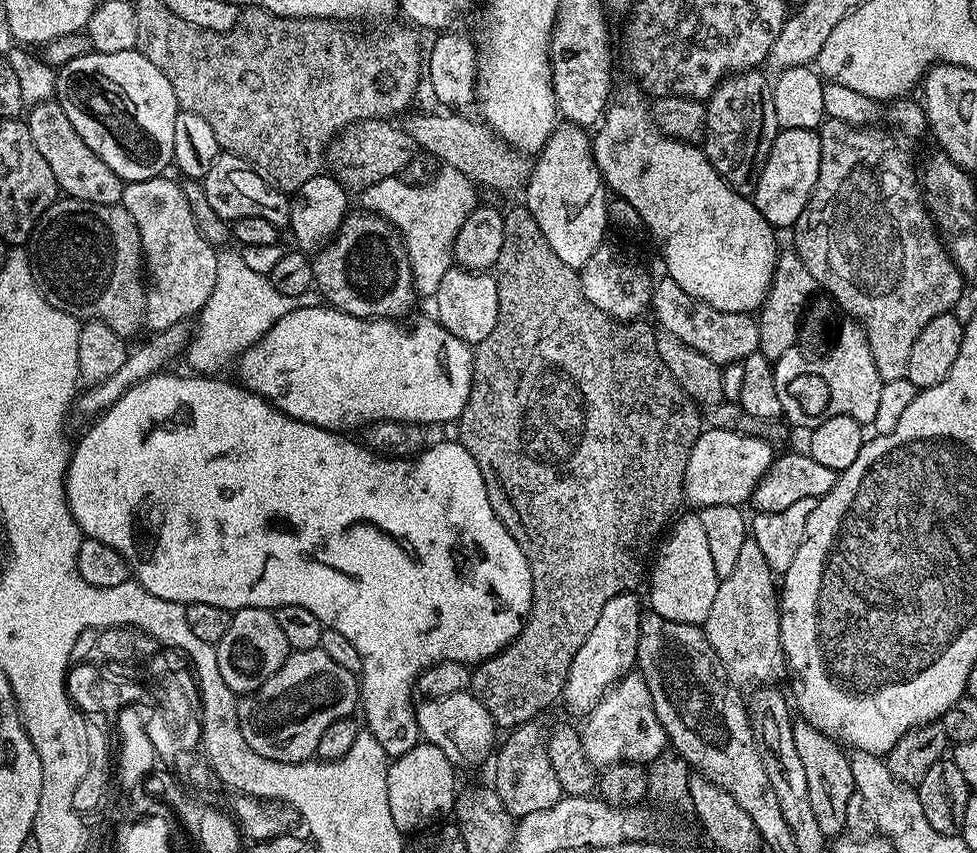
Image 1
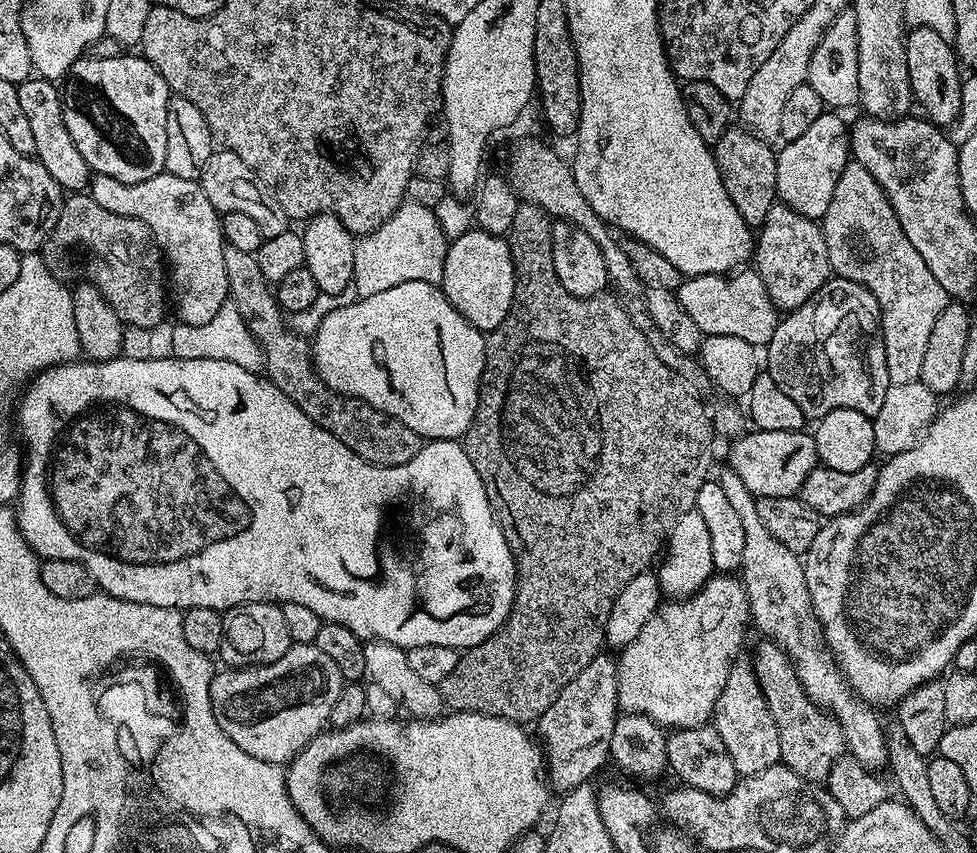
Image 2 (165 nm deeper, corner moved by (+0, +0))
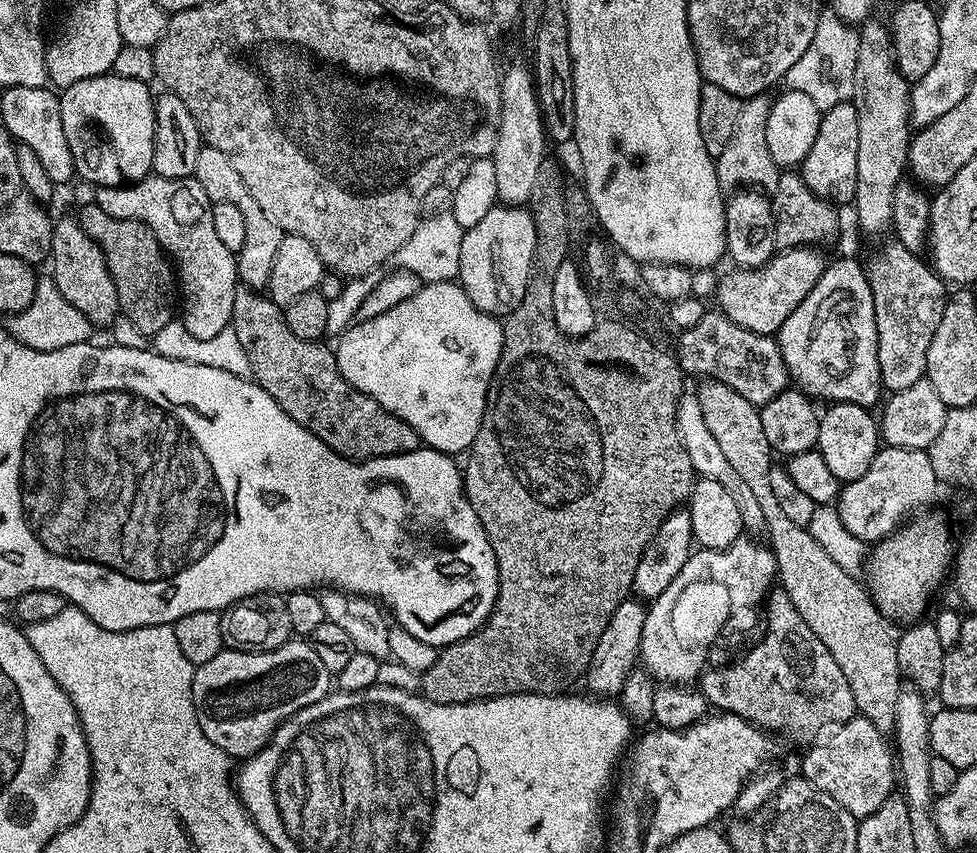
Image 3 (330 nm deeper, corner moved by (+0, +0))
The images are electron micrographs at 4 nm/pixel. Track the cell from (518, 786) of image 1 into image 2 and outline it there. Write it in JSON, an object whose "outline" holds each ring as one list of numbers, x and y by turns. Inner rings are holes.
{"outline":[[607,654,595,656,554,698,550,710,540,715,539,743,546,757,546,776,551,787,563,794,589,783,592,775,610,760,610,737,614,734,614,722,618,715,618,670,617,661]]}

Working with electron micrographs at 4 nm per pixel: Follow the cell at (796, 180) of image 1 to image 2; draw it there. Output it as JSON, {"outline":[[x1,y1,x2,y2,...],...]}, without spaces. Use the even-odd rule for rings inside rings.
{"outline":[[824,110,798,138,785,143,784,149,776,152,776,194,779,203,814,221,819,221,826,214,830,198,834,198,834,186,838,186,838,178,850,162,850,124,840,116,843,115,839,111]]}

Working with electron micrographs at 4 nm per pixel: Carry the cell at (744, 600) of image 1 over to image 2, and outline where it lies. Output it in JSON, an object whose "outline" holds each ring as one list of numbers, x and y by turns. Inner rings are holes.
{"outline":[[737,658,732,661,732,668,728,671,726,684,722,686,722,694,710,723,718,730,718,738,726,742,726,750,730,750,730,758,740,776,753,776,780,763,778,726,774,722,774,714,770,714,766,706,766,698,752,671,751,659]]}

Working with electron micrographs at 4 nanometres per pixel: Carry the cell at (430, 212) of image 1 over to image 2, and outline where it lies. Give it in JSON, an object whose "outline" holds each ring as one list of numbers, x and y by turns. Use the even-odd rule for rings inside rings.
{"outline":[[405,201,381,227,369,232,355,241,354,268,352,276,352,288,358,298,370,297,373,294,382,294,384,290,390,290,393,286,402,285,403,282,428,281,439,285,442,274,445,272,445,258,448,253,449,241,436,218,433,209]]}

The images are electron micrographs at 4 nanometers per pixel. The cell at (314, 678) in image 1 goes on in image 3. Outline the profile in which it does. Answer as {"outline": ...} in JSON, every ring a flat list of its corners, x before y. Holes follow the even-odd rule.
{"outline":[[293,638,288,643,283,644,281,648,275,648,269,652,234,652,225,650,214,654,214,658,210,658,210,662,199,665,192,673,192,697,194,698,194,710,198,714,198,726,202,726,202,734,206,734,206,738,210,738,210,742,214,742,214,746,218,746,230,758,247,758,264,747,268,740,276,732,276,727,284,720,290,719,294,714,298,714,298,710,302,710,306,706,310,706,314,702,318,702,323,696,328,695,334,684,333,673,326,670,326,666,322,666,322,662,318,659,318,654,314,654,311,643,305,642,300,638]]}

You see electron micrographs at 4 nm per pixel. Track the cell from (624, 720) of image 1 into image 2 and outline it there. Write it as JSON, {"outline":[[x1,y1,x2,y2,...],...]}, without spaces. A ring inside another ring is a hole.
{"outline":[[713,574,708,581,692,596,686,596,684,599,673,599,671,602,661,603,656,613,638,630,638,638,630,642,618,656,616,669,618,670,618,702,619,711,640,712,643,716,649,716,653,722,659,724,665,730,675,730,678,728,693,728,699,724,709,723,713,712,716,711,716,703,722,694,722,686,726,684,728,671,732,668,732,661,741,655,740,647,744,644,744,627,749,627,750,617,748,615,748,595,744,592,743,583,732,574]]}

